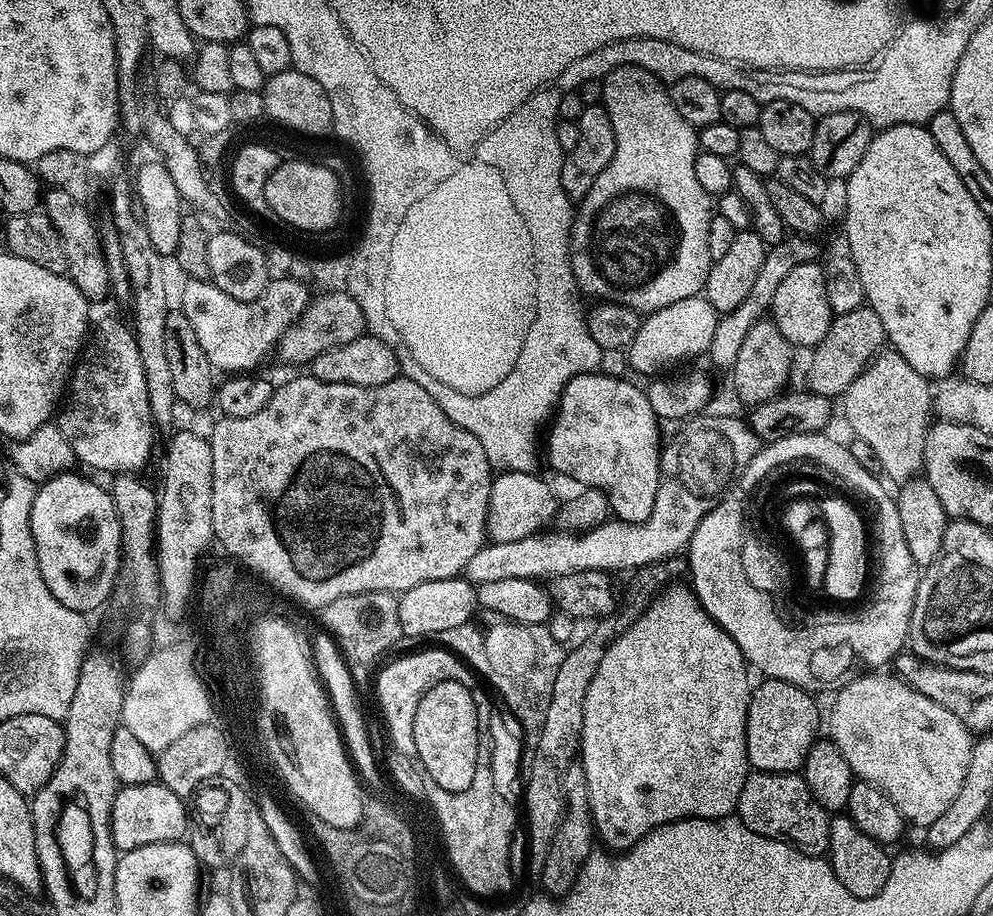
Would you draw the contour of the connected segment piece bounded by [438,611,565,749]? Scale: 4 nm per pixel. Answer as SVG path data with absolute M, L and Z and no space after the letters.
M481 611L454 630L442 630L438 640L441 645L447 646L459 656L473 673L481 672L492 683L491 691L496 691L495 695L506 701L510 710L514 710L514 718L522 722L523 743L528 744L529 749L536 748L538 734L542 734L542 722L546 722L546 710L550 707L550 694L554 694L554 678L558 678L558 666L562 666L565 654L565 649L553 638L550 630L542 624L523 624L502 614Z

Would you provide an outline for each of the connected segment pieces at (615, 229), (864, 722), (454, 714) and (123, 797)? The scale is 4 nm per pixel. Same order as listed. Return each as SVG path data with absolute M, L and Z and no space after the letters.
M622 66L607 73L603 77L604 85L603 105L608 109L610 122L614 126L614 138L616 139L616 149L614 158L610 158L610 166L594 178L594 186L585 194L583 200L579 201L578 211L575 213L572 222L572 249L570 250L570 262L574 270L576 286L585 297L593 296L593 301L608 301L614 304L621 304L624 307L632 308L639 314L649 314L658 309L670 306L671 303L681 302L681 300L697 295L703 289L708 280L708 270L712 266L710 250L706 246L706 234L710 234L710 222L714 215L713 197L702 190L702 185L698 183L698 178L694 175L694 162L698 155L698 132L693 128L678 110L674 110L674 102L670 98L668 88L650 70L642 70L638 66Z
M861 674L848 681L835 693L832 713L827 713L826 724L832 727L830 739L842 750L842 758L850 762L853 777L863 783L881 788L898 806L909 825L917 824L920 830L927 830L940 815L946 814L950 802L962 788L962 778L966 778L966 766L970 766L970 750L974 743L973 733L946 706L930 702L926 694L918 694L895 674Z
M447 680L426 690L422 702L418 702L418 710L412 713L412 737L419 767L430 774L439 788L447 792L464 792L470 788L480 763L481 750L473 689L462 682Z
M161 782L151 784L130 784L121 787L114 798L112 807L112 841L121 852L151 844L171 844L185 839L188 832L190 808L173 790Z

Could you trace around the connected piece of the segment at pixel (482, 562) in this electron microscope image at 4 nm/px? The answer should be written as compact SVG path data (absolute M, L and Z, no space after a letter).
M701 414L683 421L679 425L680 433L669 444L667 441L663 445L658 498L654 498L654 510L646 522L625 524L623 520L612 518L579 534L561 531L560 536L537 534L518 538L518 542L488 542L478 550L478 554L474 554L474 558L470 558L463 575L473 585L498 582L501 578L538 582L571 572L627 573L683 553L698 522L702 522L704 515L724 499L725 492L737 479L738 470L743 470L762 447L761 439L743 419L708 415Z

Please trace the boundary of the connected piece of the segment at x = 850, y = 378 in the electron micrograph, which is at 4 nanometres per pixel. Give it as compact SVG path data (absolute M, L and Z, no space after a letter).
M863 304L856 310L835 315L826 337L811 351L812 361L808 364L807 391L829 398L843 397L844 391L850 387L856 378L867 370L869 364L879 355L886 341L887 336L885 334L885 327L882 326L882 320L878 318L877 312L867 305Z

